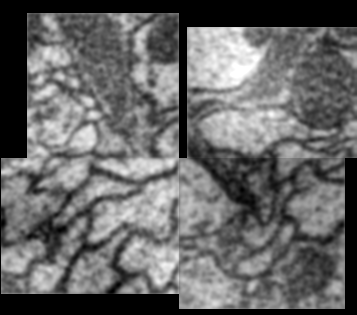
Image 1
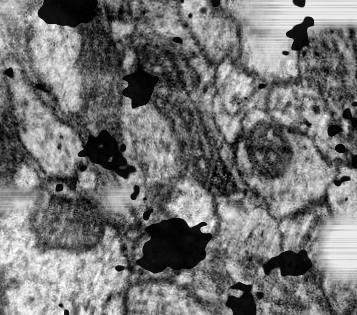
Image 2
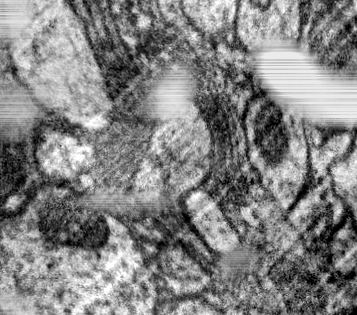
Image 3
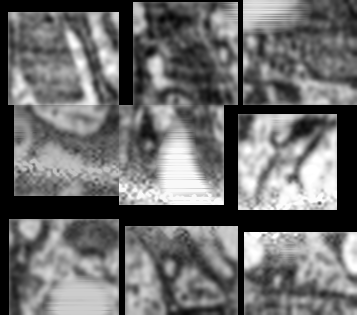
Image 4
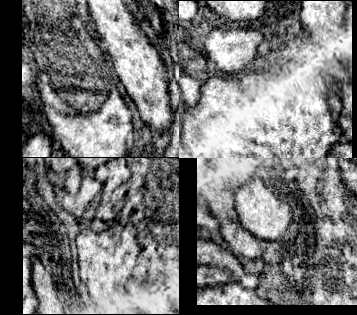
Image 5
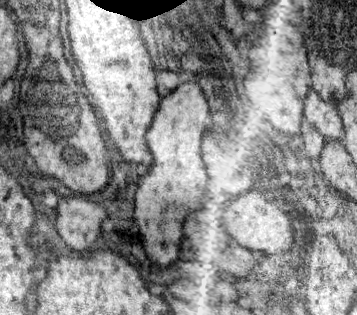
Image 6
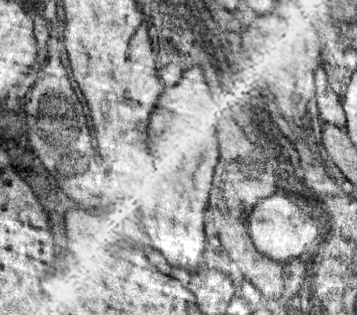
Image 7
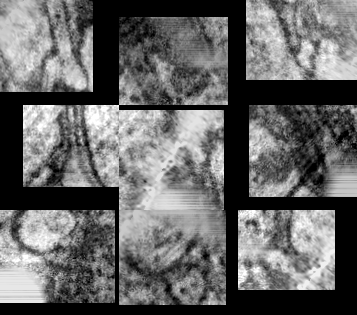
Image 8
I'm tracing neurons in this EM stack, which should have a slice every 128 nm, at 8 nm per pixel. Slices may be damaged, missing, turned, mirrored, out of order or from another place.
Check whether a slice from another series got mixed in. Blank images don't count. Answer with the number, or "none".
1

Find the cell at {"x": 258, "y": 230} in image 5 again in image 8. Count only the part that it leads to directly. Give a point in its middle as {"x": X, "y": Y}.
{"x": 43, "y": 224}

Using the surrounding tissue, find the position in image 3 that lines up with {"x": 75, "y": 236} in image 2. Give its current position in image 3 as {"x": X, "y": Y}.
{"x": 74, "y": 230}

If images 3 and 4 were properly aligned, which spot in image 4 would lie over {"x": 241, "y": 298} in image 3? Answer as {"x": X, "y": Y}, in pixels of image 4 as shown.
{"x": 251, "y": 314}

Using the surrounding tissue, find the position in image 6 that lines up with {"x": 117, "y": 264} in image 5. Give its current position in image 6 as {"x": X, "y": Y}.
{"x": 294, "y": 93}

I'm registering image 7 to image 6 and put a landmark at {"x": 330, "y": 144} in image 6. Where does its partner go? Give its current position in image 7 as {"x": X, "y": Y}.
{"x": 335, "y": 148}

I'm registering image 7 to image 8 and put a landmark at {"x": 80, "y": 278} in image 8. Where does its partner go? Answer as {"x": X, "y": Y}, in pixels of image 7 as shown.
{"x": 327, "y": 291}

